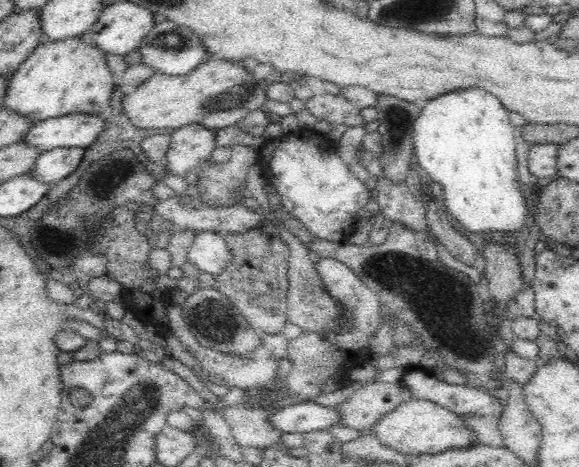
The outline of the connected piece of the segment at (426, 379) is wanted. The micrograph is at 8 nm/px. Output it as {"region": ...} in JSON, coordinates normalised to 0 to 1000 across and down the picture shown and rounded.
{"region":[[[712,788],[696,799],[694,809],[686,818],[694,833],[705,842],[706,854],[732,854],[746,859],[782,884],[796,891],[800,887],[820,887],[838,891],[850,901],[862,897],[872,861],[843,846],[832,835],[810,831],[810,827],[774,820],[770,814],[755,814],[751,805],[729,788]]]}

